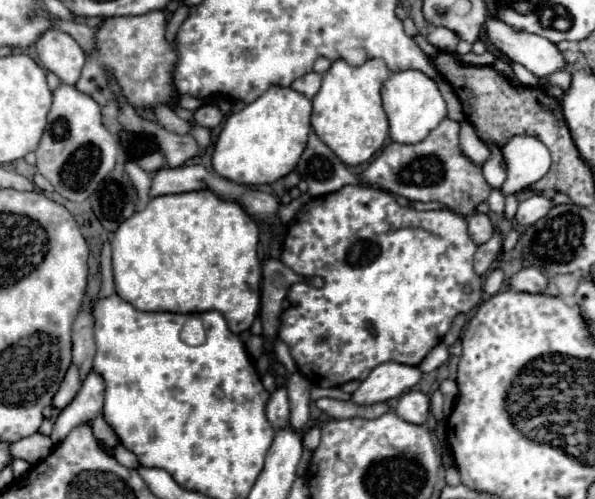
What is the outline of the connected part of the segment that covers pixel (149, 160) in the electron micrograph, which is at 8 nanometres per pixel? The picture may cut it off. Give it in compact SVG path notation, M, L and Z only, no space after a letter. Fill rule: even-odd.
M152 152L152 154L146 154L144 158L138 160L138 166L146 172L158 172L162 166L164 166L164 156L162 152Z

